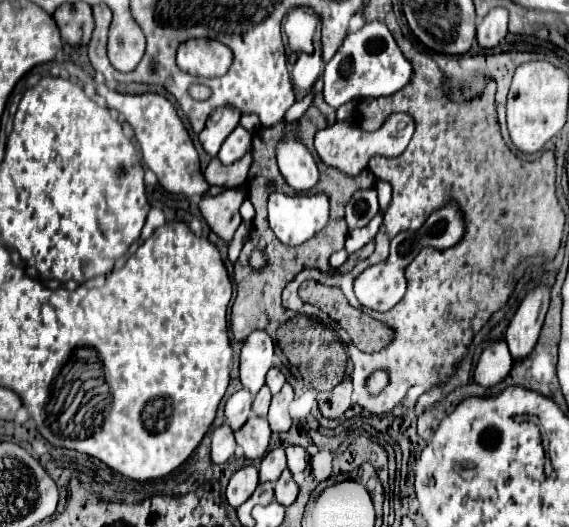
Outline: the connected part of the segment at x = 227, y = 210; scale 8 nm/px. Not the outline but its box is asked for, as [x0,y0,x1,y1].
[200,190,244,242]

